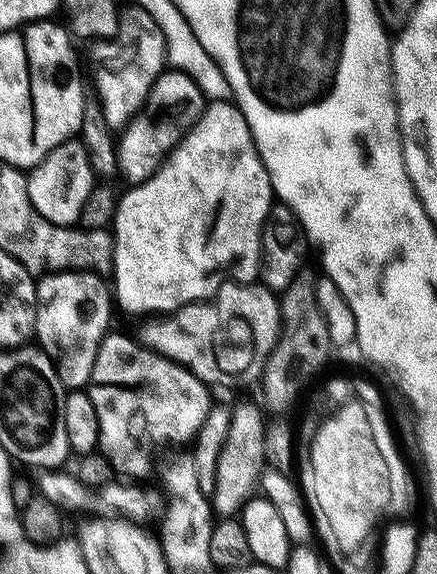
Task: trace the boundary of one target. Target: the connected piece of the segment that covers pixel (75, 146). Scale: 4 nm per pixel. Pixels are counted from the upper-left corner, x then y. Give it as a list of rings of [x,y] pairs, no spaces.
[[[69,141],[58,145],[41,163],[27,172],[32,210],[59,227],[79,224],[82,205],[86,205],[86,197],[90,197],[94,186],[92,175],[94,168],[90,165],[88,148],[83,142]]]

